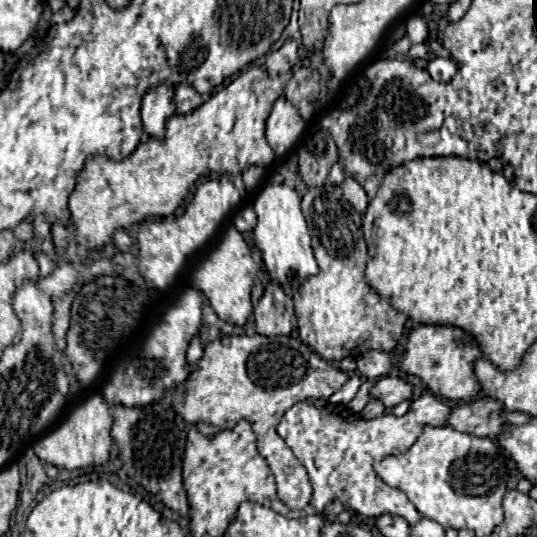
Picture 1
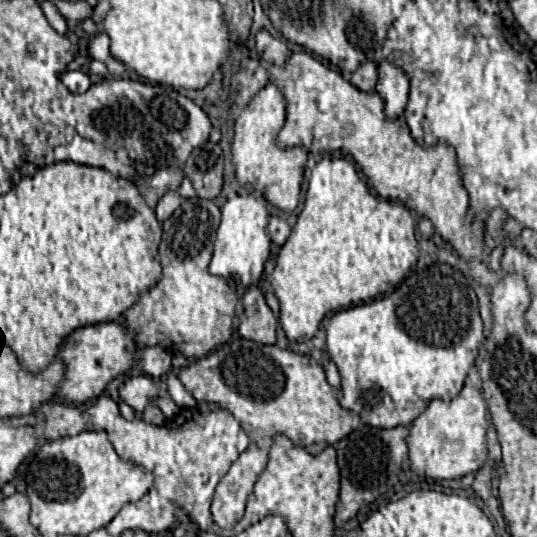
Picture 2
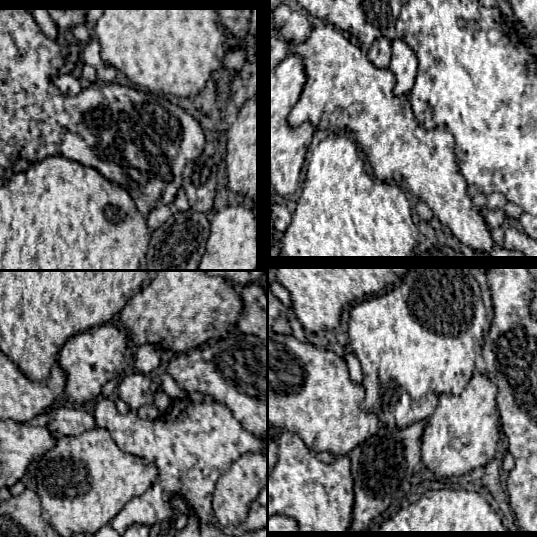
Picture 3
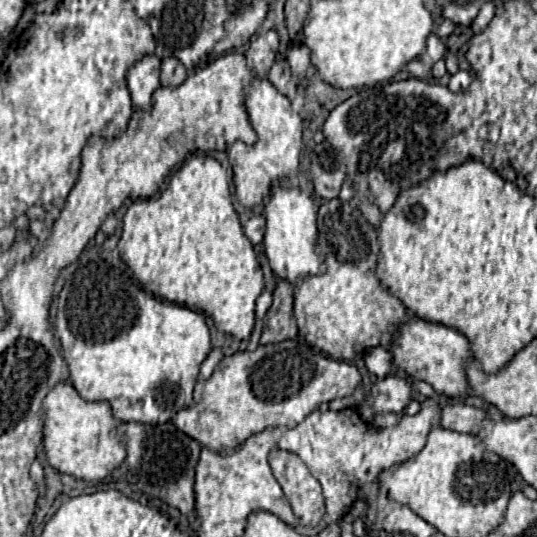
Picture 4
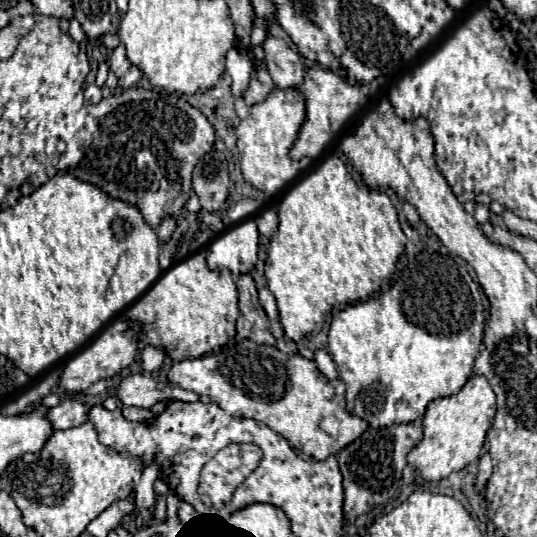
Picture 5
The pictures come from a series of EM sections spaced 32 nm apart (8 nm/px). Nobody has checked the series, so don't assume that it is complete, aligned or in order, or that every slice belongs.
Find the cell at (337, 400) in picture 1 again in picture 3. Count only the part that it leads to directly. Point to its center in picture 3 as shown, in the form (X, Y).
(170, 388)

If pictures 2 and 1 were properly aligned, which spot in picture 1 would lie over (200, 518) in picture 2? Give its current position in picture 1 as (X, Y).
(322, 499)

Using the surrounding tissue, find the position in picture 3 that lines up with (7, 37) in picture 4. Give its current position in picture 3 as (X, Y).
(527, 31)

